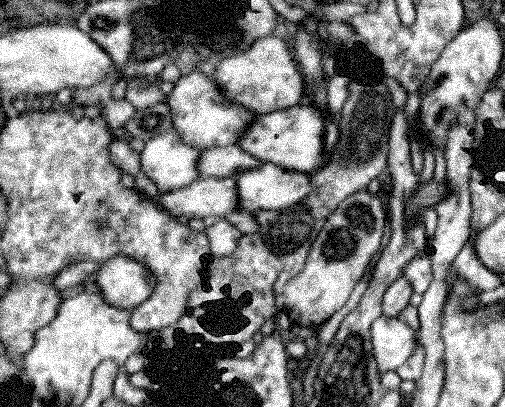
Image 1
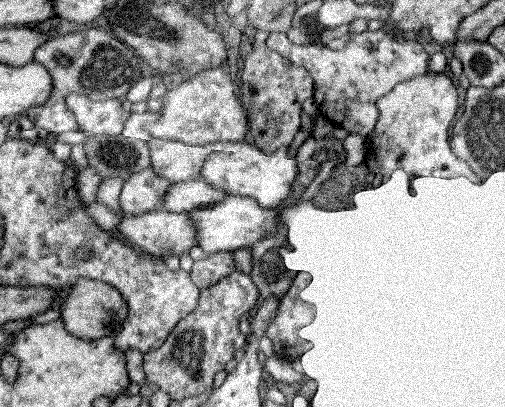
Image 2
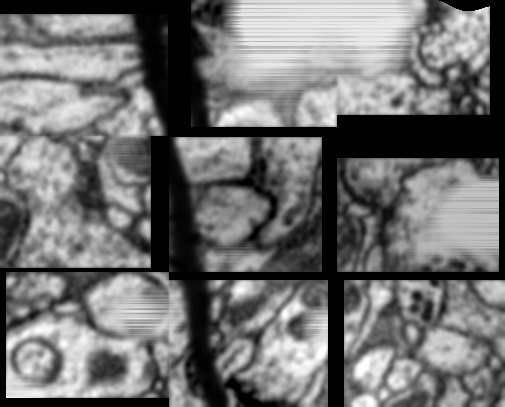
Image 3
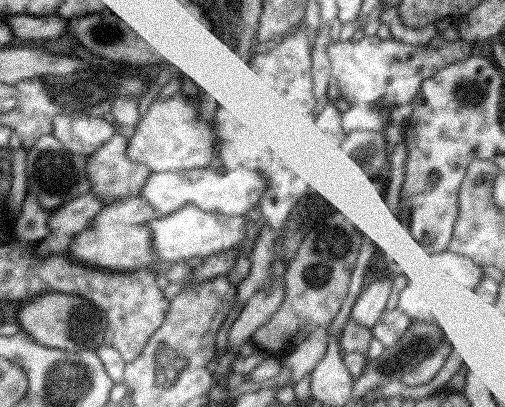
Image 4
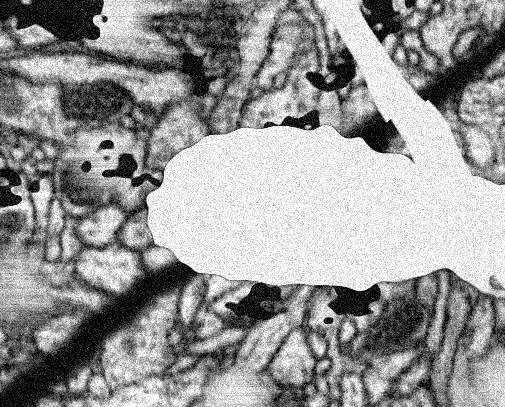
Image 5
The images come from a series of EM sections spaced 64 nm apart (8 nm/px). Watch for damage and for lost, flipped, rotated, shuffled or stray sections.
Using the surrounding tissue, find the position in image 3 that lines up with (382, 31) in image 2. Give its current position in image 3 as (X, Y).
(412, 64)

